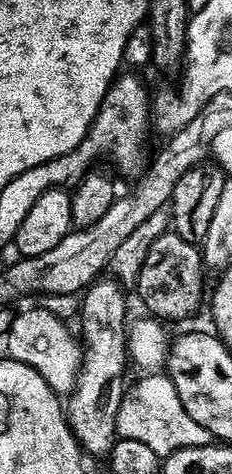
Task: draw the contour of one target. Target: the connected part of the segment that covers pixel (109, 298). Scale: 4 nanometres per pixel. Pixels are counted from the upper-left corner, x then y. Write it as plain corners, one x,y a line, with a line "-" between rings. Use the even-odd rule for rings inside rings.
102,274
80,293
79,296
79,317
81,316
81,332
79,328
79,339
83,345
83,351
81,354
81,369
77,375
77,384
74,386
73,391
69,393
67,397
67,419
69,421
69,428
73,431
74,438
77,439
77,443
81,445
82,453
88,454
89,452
93,456
105,456
108,457
113,451
115,441
118,439
117,435
117,419
119,418
119,406
121,400
125,396
125,390
127,387
127,379
125,380
125,364
127,365
127,319
125,315
129,312
129,304
125,301
126,289
123,287
120,280
114,278
109,274

